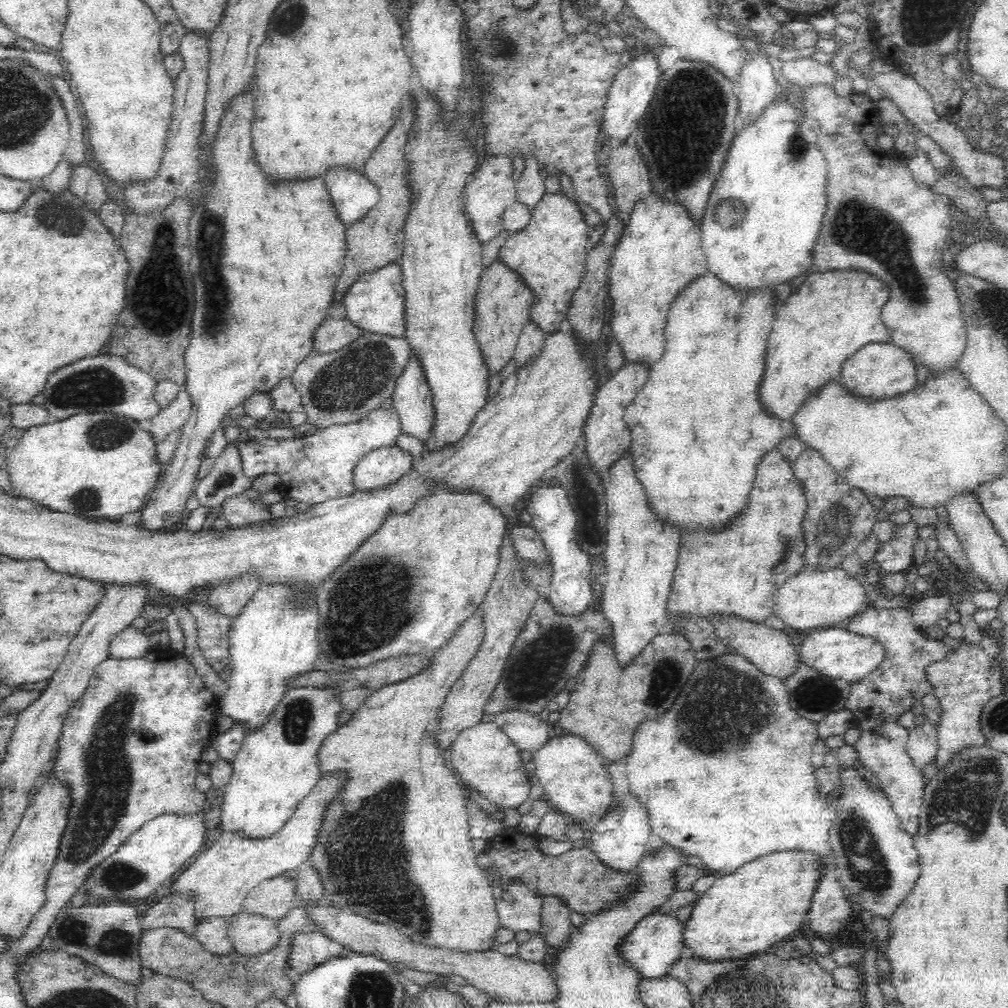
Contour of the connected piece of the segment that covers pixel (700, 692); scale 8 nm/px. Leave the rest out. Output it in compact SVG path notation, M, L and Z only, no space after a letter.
M734 650L726 651L721 655L714 658L702 659L698 666L694 667L694 671L690 676L688 682L682 692L678 694L676 702L666 712L666 714L660 714L656 718L647 719L646 722L638 724L635 728L634 736L632 736L632 746L630 754L624 760L626 764L626 774L629 782L629 791L637 794L638 799L644 803L646 809L648 809L648 815L651 825L651 831L658 834L662 838L664 843L668 843L678 849L684 849L686 853L692 856L698 856L704 862L704 867L707 870L712 870L712 874L717 877L721 877L730 873L733 873L739 866L750 862L759 856L764 856L768 852L776 852L776 850L790 850L790 848L804 848L804 850L814 850L814 852L820 852L824 854L826 858L826 870L820 884L818 884L818 890L814 892L812 898L812 908L807 916L807 921L810 924L810 928L816 936L824 939L824 941L830 941L832 943L832 954L830 956L836 962L838 968L846 968L847 966L859 967L862 965L862 956L864 956L865 948L860 945L858 940L852 940L852 938L842 937L844 934L844 928L848 926L848 918L852 915L852 903L844 897L844 890L841 884L837 881L837 868L835 868L835 855L833 850L828 848L829 844L829 831L832 822L834 821L835 814L833 810L834 801L829 800L826 796L821 796L817 791L815 768L811 765L812 747L817 742L817 724L808 721L806 718L802 718L798 715L796 710L790 705L789 695L785 686L785 680L775 678L775 676L764 674L757 666L754 666L746 657Z

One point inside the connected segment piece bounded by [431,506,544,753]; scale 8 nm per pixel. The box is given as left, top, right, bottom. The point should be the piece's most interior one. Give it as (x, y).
(508, 603)

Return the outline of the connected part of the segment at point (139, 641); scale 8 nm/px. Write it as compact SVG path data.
M130 625L113 637L109 646L109 658L144 658L155 649L154 644L141 629Z

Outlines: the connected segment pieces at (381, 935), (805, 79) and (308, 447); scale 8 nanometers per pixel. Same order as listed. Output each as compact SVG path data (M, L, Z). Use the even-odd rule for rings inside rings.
M327 901L308 907L307 918L313 922L314 930L322 932L330 940L350 948L354 952L374 955L400 968L418 969L422 973L440 973L446 977L459 975L467 984L486 992L490 1001L512 1001L523 1003L554 1002L557 993L553 974L543 964L522 962L517 955L506 956L496 949L486 953L460 954L449 950L428 948L408 940L397 928L360 916L350 909L333 908Z
M817 54L802 58L797 57L784 61L782 74L785 77L786 85L811 85L814 83L830 83L835 82L835 74L828 62L822 61Z
M378 407L354 422L335 424L317 429L310 435L293 438L258 438L237 442L242 455L242 471L249 479L272 473L280 476L285 498L306 502L311 506L328 500L352 496L358 487L355 484L354 468L369 452L396 445L401 431L398 412Z

